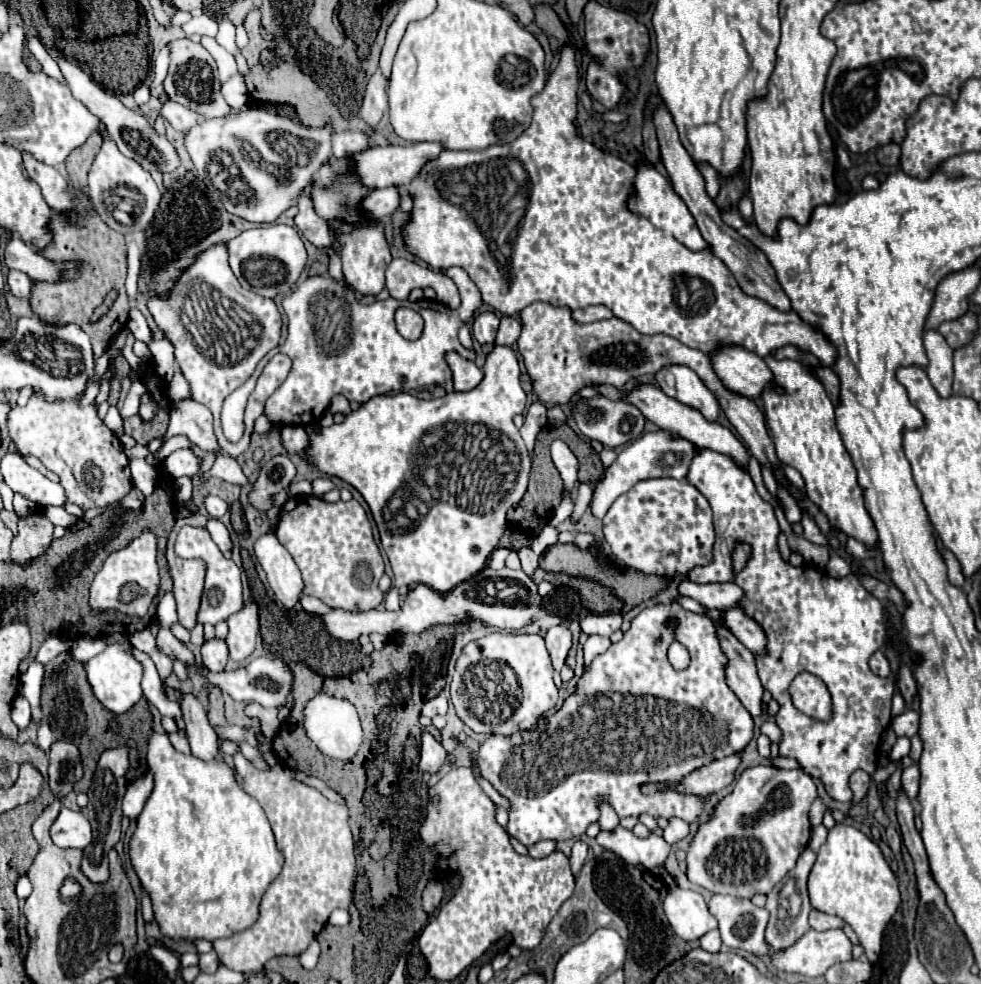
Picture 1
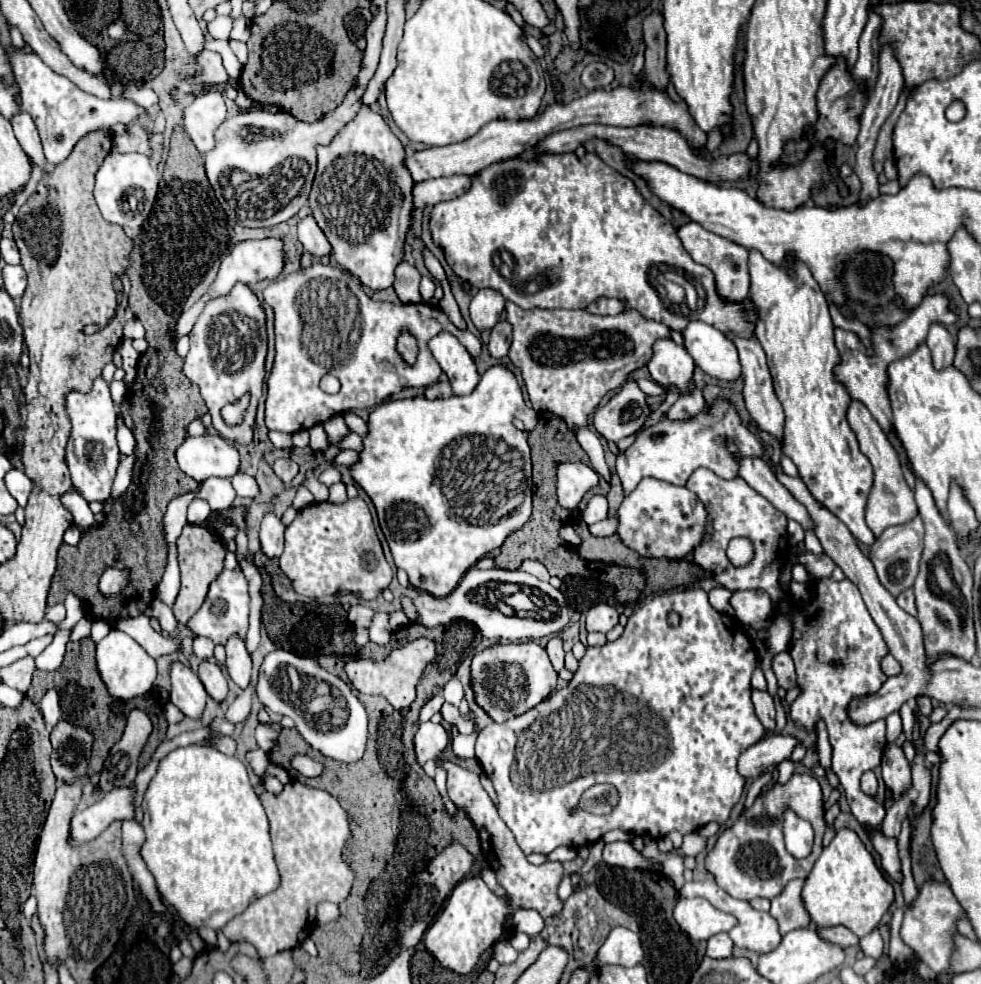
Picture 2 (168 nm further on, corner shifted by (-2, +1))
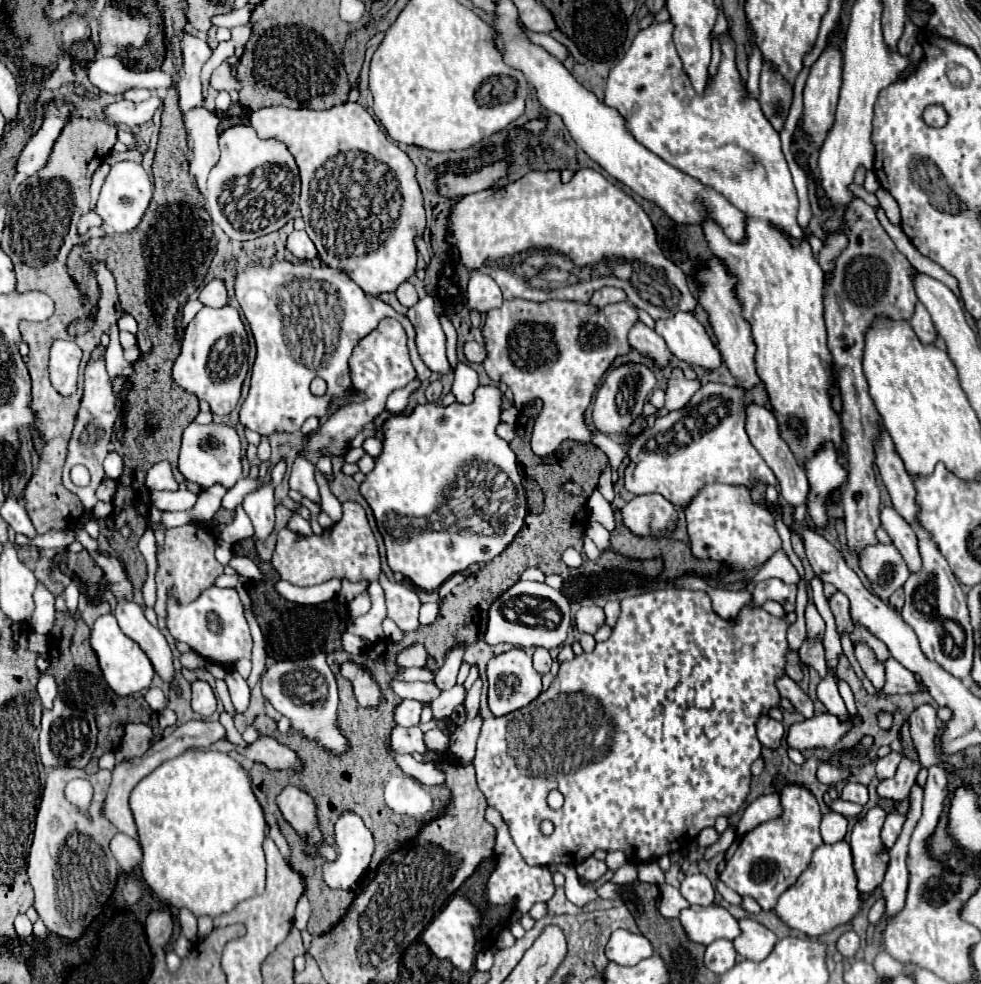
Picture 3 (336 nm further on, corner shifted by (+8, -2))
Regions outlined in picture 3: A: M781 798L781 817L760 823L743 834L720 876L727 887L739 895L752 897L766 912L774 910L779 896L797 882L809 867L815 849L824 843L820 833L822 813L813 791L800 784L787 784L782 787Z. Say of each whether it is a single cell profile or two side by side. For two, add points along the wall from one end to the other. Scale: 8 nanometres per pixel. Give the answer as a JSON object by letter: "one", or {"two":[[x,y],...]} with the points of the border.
{"A":"one"}

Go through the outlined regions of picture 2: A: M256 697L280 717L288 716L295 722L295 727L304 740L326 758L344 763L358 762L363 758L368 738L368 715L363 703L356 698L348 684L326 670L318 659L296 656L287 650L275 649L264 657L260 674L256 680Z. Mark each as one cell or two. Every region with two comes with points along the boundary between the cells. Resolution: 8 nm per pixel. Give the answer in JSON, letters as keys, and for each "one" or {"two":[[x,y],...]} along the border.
{"A":"one"}

